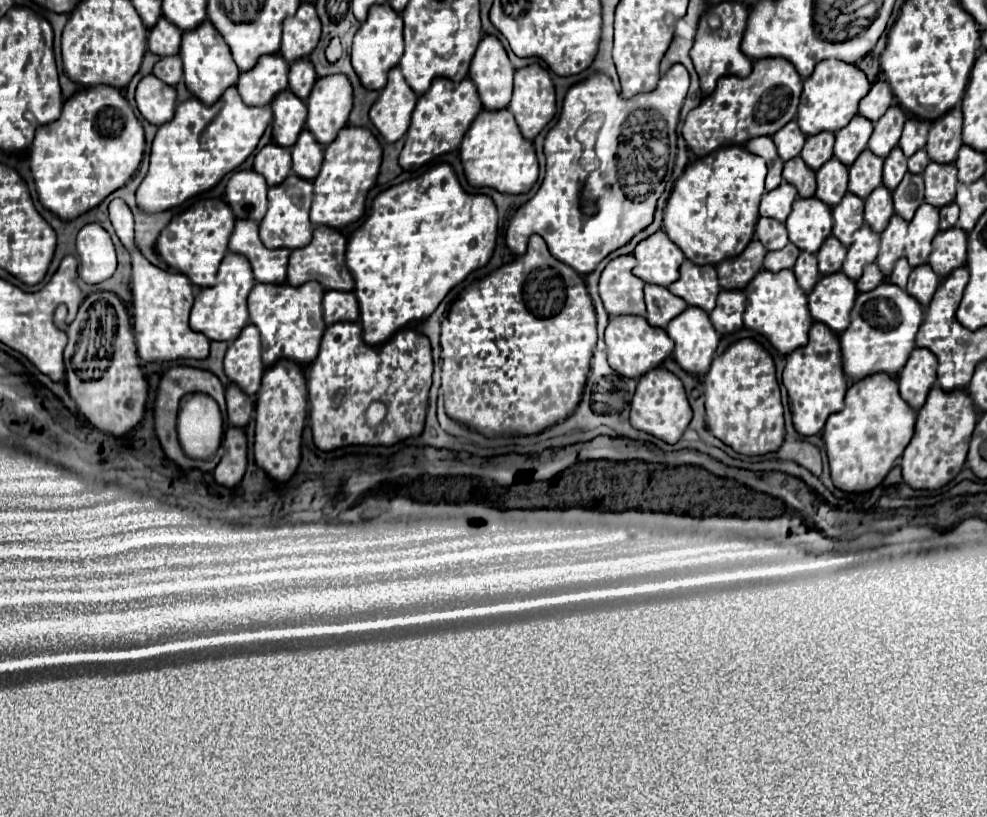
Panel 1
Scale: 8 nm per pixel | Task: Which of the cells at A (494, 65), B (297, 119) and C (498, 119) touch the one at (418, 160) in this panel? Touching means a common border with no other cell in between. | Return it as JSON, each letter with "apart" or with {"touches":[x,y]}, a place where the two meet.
{"A":{"touches":[477,91]},"B":"apart","C":{"touches":[467,130]}}

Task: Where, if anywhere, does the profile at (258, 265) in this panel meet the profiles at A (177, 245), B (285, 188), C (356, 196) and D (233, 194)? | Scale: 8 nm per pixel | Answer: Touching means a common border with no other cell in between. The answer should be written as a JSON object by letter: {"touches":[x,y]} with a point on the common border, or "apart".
{"A":{"touches":[231,234]},"B":{"touches":[265,245]},"C":"apart","D":{"touches":[248,219]}}

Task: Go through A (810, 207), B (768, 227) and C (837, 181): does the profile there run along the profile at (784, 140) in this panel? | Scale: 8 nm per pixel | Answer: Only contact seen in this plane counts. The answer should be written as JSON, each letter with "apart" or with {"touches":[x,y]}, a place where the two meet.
{"A":"apart","B":"apart","C":"apart"}

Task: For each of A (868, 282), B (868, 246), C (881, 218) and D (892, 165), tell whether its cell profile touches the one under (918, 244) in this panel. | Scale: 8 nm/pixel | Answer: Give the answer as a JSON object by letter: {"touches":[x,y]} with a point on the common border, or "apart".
{"A":"apart","B":"apart","C":"apart","D":"apart"}

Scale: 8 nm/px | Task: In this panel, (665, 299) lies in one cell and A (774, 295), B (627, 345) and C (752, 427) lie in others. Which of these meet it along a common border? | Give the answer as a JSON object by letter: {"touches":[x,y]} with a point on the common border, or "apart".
{"A":"apart","B":{"touches":[653,325]},"C":"apart"}

